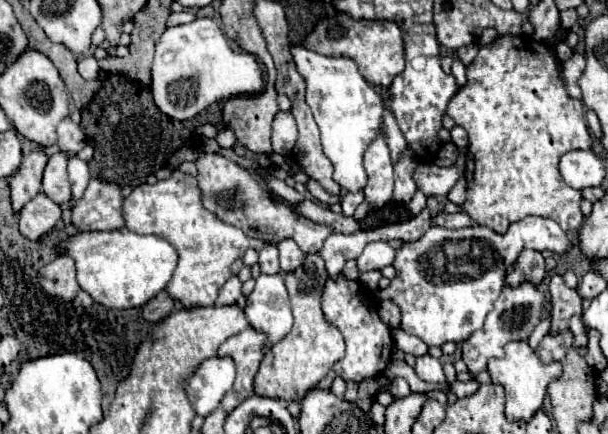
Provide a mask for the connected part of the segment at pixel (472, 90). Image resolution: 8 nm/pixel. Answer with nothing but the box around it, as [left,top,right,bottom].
[446,36,592,232]

